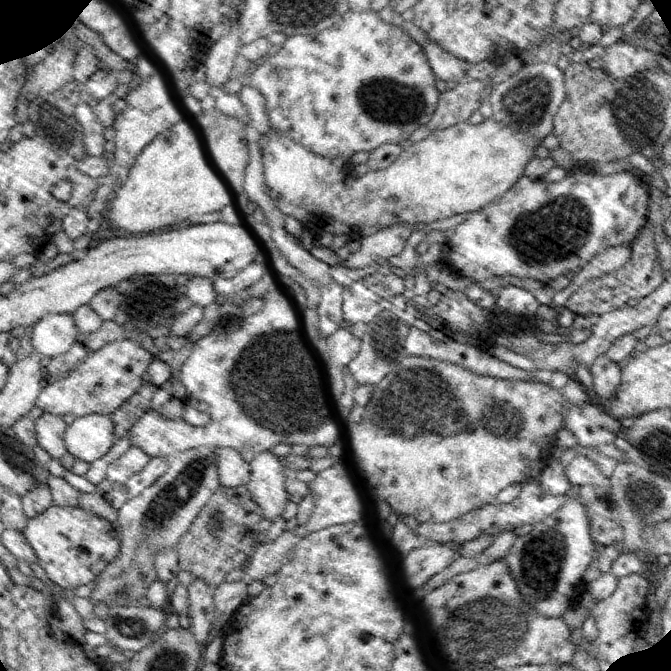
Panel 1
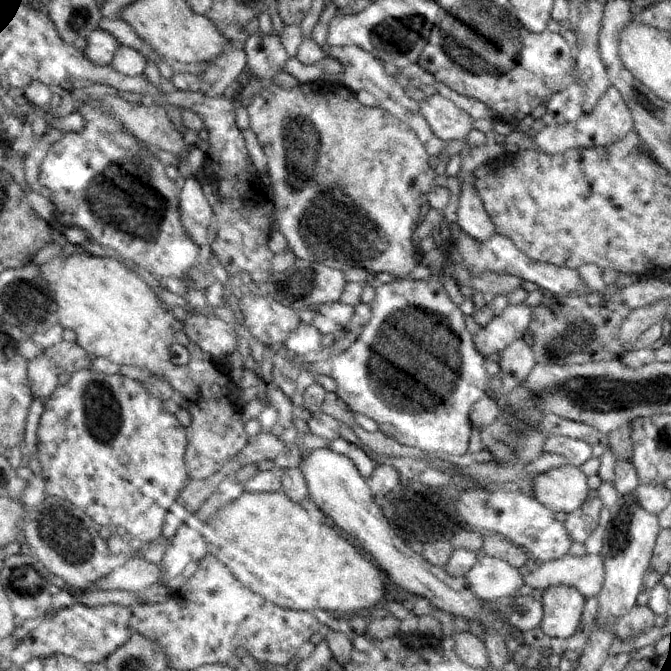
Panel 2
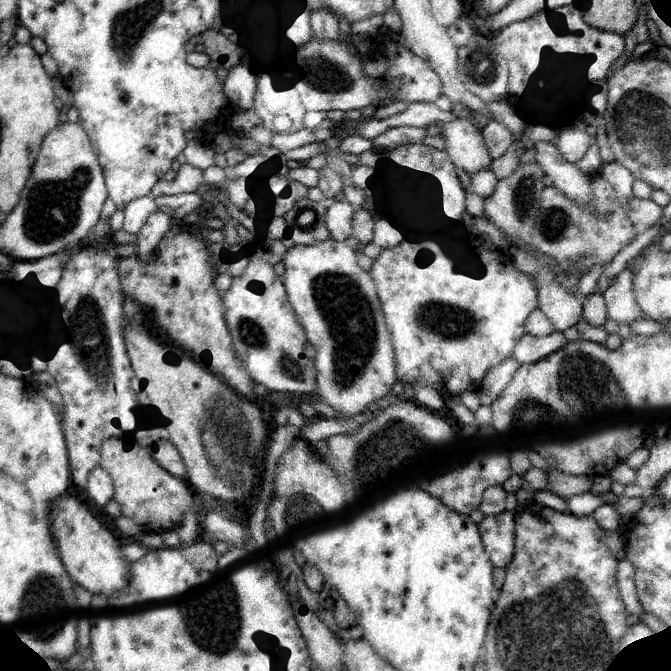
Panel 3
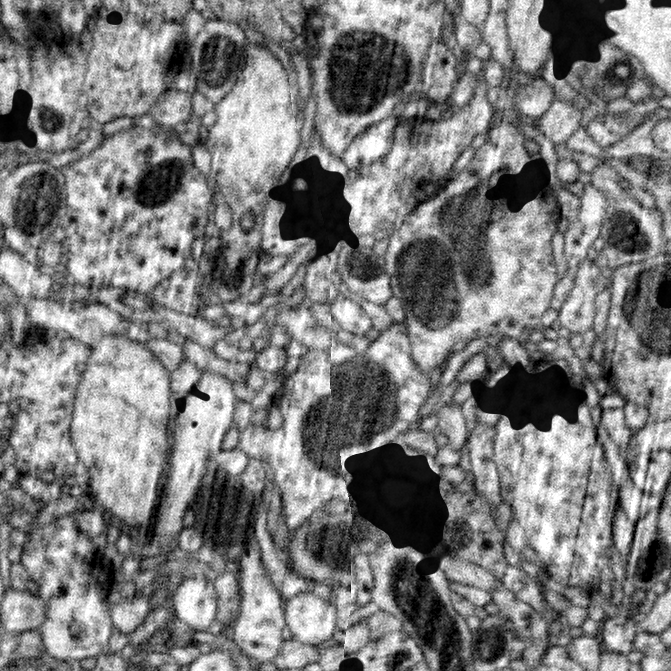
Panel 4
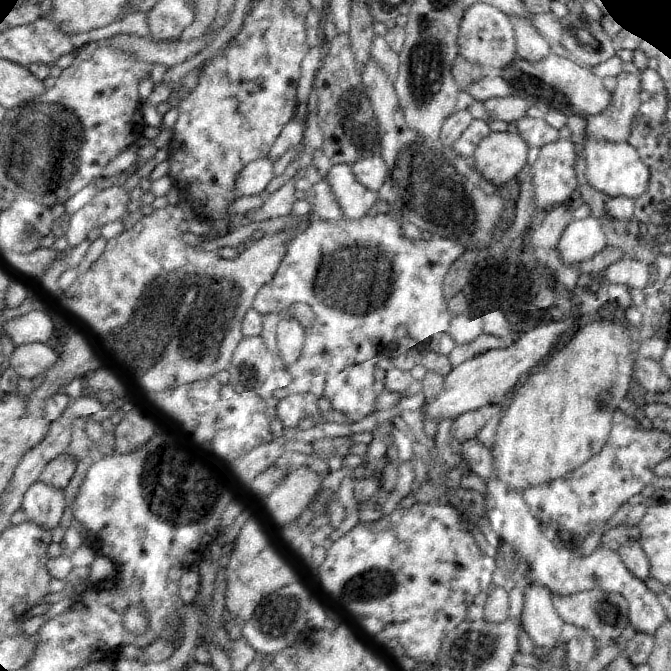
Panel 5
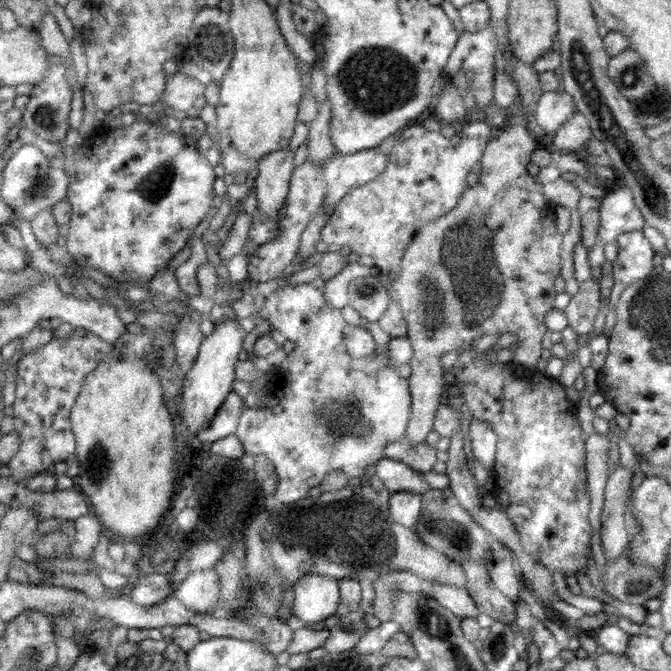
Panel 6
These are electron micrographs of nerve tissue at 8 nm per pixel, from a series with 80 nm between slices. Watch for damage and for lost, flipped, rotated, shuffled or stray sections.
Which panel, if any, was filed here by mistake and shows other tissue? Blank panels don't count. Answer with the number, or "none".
3

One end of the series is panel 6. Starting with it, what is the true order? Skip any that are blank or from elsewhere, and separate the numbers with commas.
6, 5, 4, 2, 1

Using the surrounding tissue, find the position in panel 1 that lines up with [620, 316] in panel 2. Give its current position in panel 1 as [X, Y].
[212, 578]

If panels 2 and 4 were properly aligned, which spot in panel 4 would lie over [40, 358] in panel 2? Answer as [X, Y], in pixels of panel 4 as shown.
[179, 99]

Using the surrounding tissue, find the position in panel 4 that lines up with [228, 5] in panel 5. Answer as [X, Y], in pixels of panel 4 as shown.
[616, 525]

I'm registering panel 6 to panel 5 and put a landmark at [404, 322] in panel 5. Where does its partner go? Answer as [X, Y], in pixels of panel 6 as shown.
[279, 415]

